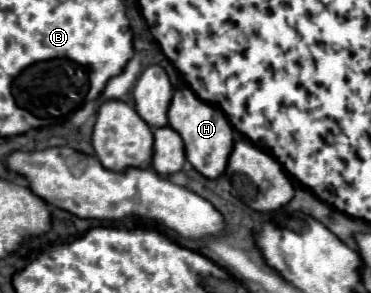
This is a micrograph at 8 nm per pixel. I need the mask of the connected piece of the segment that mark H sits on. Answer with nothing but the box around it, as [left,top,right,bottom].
[169,88,233,178]

